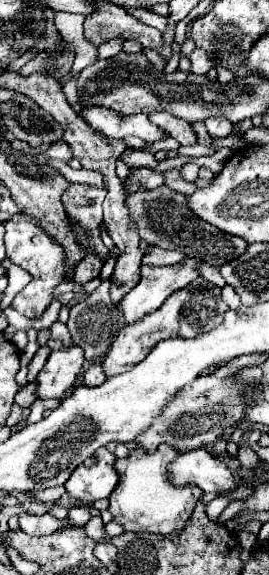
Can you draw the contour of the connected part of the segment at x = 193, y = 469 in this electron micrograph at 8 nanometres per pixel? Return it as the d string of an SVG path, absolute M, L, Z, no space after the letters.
M203 448L179 454L177 460L169 464L169 480L173 480L173 484L199 486L203 492L225 492L237 486L227 464Z

